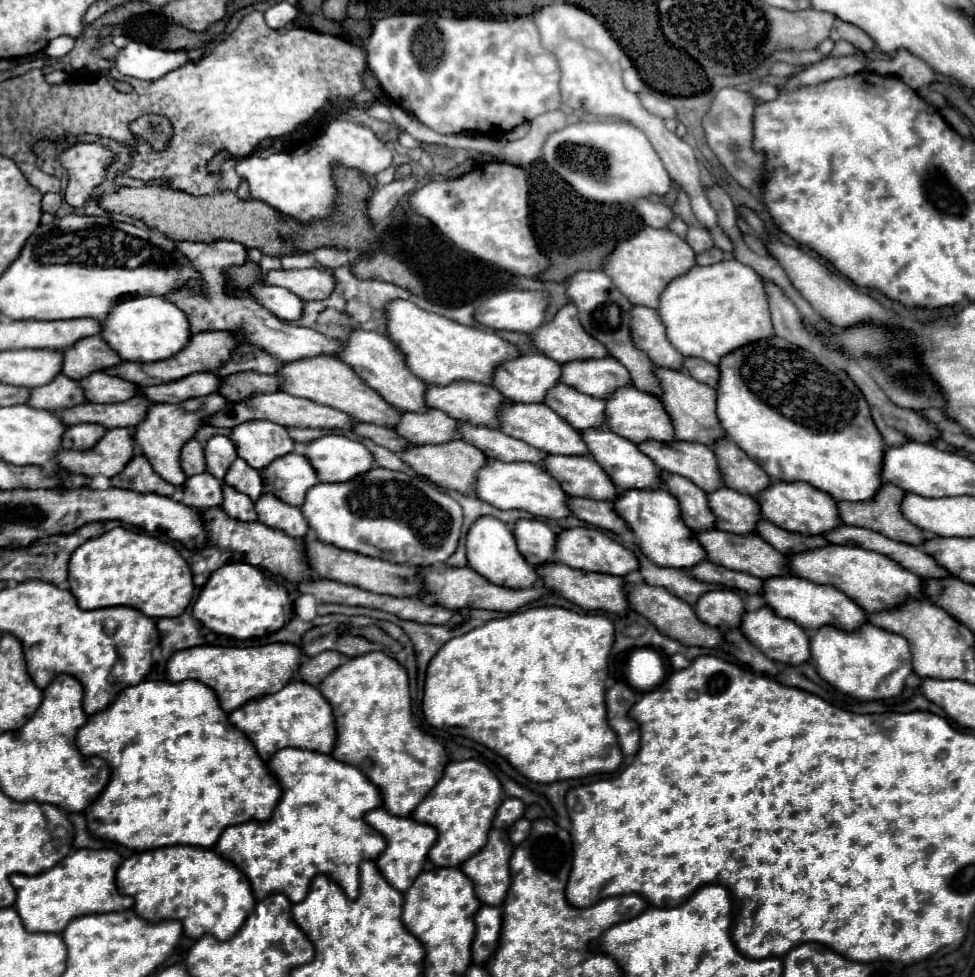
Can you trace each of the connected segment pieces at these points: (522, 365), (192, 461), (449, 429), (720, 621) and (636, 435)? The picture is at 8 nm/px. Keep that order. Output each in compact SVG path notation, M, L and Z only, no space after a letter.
M523 354L521 358L513 362L505 362L501 370L497 370L493 378L493 386L509 400L513 402L523 402L523 404L541 404L545 402L545 396L555 384L559 384L563 372L563 364L553 362L553 358L545 354Z
M189 440L185 444L185 450L181 454L181 464L187 476L195 476L207 470L207 462L205 462L205 446L197 440Z
M429 410L425 414L413 414L413 412L401 412L401 422L395 428L397 434L401 434L405 440L409 440L415 446L425 444L445 444L455 438L459 438L459 422L451 416L447 416L441 410Z
M715 590L705 594L705 598L697 602L697 614L703 622L711 626L723 630L737 630L745 614L745 604L741 596L733 590Z
M621 388L607 400L607 410L609 410L609 428L615 434L619 434L635 444L641 444L647 440L671 444L677 440L675 430L673 430L673 422L665 410L663 402L653 394L645 394L637 388Z

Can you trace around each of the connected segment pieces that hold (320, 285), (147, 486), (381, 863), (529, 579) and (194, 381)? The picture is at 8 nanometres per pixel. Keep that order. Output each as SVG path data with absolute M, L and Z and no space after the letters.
M273 270L265 276L267 284L283 286L301 296L303 300L325 300L335 290L335 276L329 270Z
M136 455L125 466L121 474L117 474L113 480L113 486L117 488L129 488L135 492L155 492L161 496L173 496L175 486L165 482L159 474L155 474L153 466L143 455Z
M375 808L375 810L367 812L365 814L365 822L369 826L373 826L385 838L385 842L387 842L387 848L375 860L379 872L385 876L385 880L393 888L397 888L399 892L405 892L413 884L413 880L417 878L417 874L423 870L423 862L427 858L429 848L433 846L433 842L437 838L437 830L433 830L433 826L413 822L411 818L393 816L387 810L383 810L383 808Z
M491 516L479 518L471 526L467 534L467 560L473 570L477 570L481 576L485 576L493 584L501 584L509 588L531 588L539 578L535 568L527 564L527 560L517 550L517 540L513 536L511 526Z
M201 372L191 374L189 378L181 378L177 382L161 384L161 386L147 386L141 388L141 394L145 394L151 402L167 402L167 404L181 404L189 398L201 398L219 392L221 388L221 376L213 372Z

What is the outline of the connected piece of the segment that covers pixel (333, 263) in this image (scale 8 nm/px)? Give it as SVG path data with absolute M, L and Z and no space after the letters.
M321 248L321 250L315 250L313 256L317 258L317 262L325 268L339 268L347 262L349 258L349 252L345 250L335 250L335 248Z

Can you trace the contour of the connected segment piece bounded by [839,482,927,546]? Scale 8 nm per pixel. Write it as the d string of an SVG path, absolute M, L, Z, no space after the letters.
M889 482L883 484L881 492L875 496L873 502L839 502L839 512L841 512L841 518L847 526L861 526L861 528L869 528L873 532L879 532L879 534L885 534L887 538L893 538L897 542L905 542L905 544L911 544L911 546L921 546L925 540L927 540L927 534L917 528L915 524L911 524L903 512L901 512L901 502L905 498L905 490L901 490L899 486L893 486Z

